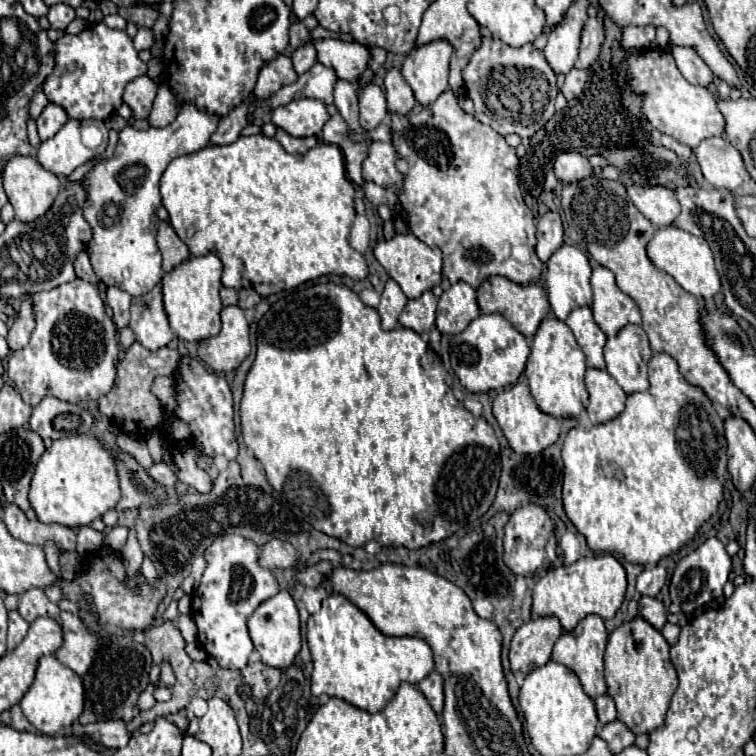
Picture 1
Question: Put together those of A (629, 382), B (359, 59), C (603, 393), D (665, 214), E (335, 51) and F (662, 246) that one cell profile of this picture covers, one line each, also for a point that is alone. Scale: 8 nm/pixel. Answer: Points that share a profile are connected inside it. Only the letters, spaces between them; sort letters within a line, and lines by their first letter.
A
B E
C
D
F

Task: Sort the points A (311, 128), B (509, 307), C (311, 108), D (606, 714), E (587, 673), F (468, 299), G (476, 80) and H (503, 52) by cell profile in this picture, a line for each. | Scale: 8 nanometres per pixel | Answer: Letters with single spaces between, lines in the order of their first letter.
A C
B
D
E
F
G H

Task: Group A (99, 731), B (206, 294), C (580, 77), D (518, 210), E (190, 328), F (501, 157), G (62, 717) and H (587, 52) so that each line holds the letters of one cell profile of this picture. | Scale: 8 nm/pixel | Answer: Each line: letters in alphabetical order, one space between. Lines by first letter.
A
B E
C
D F
G
H

